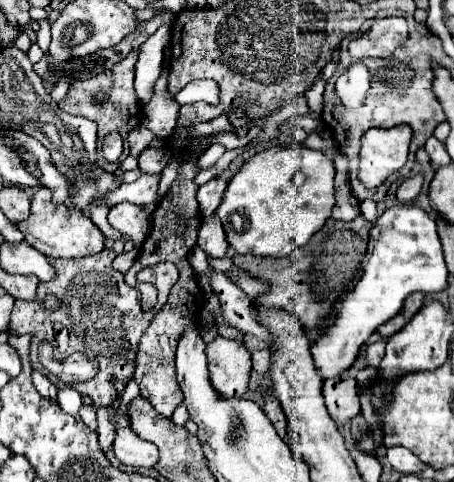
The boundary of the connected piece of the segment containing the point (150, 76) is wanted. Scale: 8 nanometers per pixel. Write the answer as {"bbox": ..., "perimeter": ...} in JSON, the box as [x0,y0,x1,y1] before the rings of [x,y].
{"bbox":[136,26,170,106],"perimeter":[[[160,26],[142,46],[136,62],[136,98],[140,106],[146,106],[154,94],[154,84],[162,72],[162,50],[170,42],[170,26]]]}

